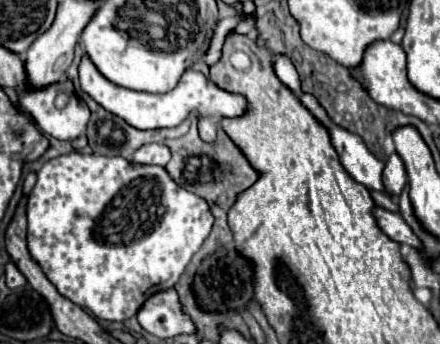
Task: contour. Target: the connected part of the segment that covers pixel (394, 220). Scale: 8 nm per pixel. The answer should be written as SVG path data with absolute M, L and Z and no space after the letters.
M375 207L373 209L373 215L375 215L375 221L379 225L379 229L393 241L397 243L405 243L405 245L411 245L411 247L419 247L421 241L413 235L413 231L407 227L407 223L403 221L403 217L399 213L391 213L383 207Z

